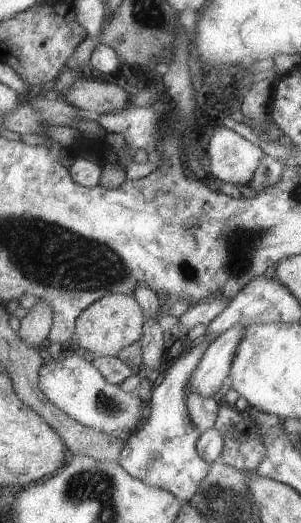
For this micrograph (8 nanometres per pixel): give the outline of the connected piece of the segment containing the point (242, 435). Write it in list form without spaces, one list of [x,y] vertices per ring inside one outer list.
[[[222,403],[214,428],[219,429],[226,435],[224,451],[218,461],[253,474],[255,469],[266,459],[268,449],[266,449],[265,440],[261,437],[262,429],[258,427],[256,419],[251,414],[238,412],[234,405],[230,406],[228,403]]]

